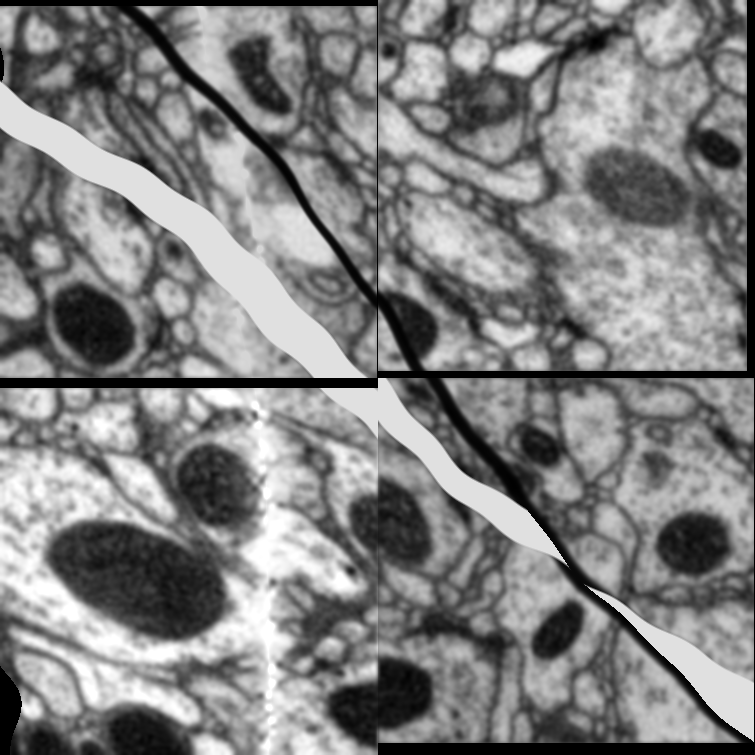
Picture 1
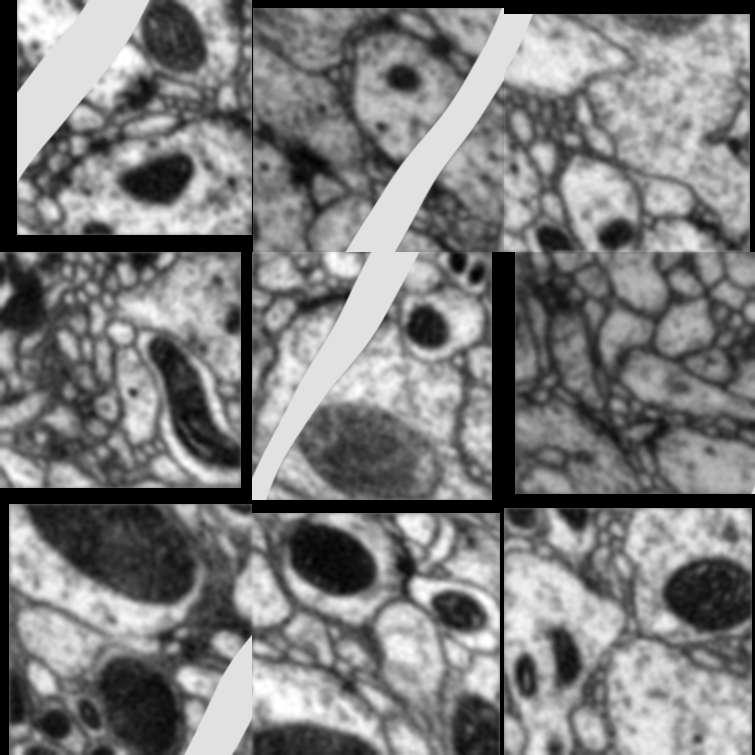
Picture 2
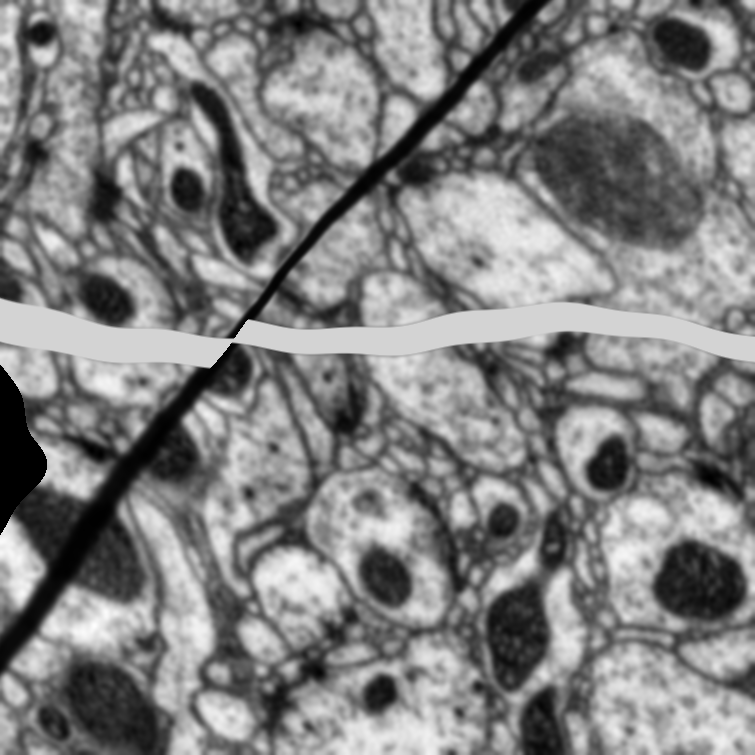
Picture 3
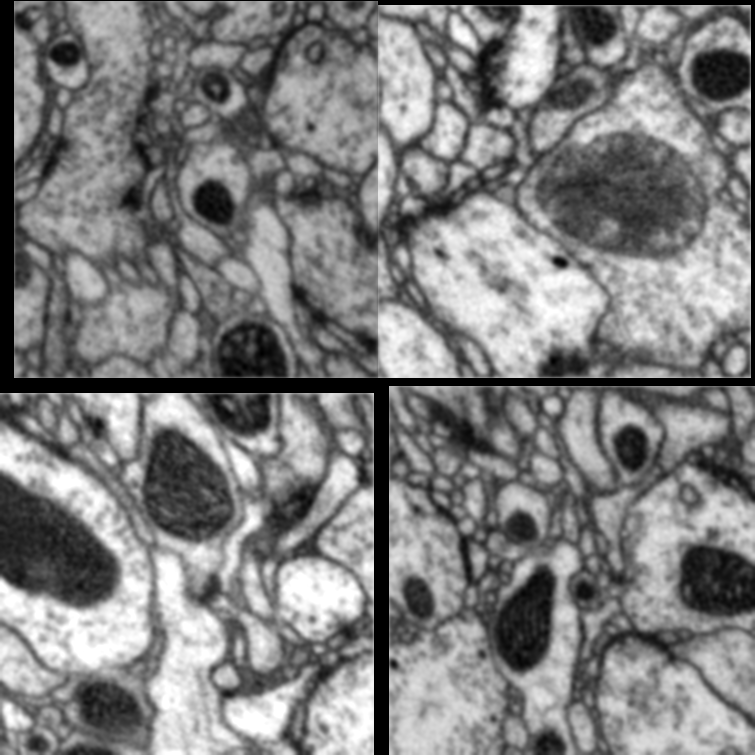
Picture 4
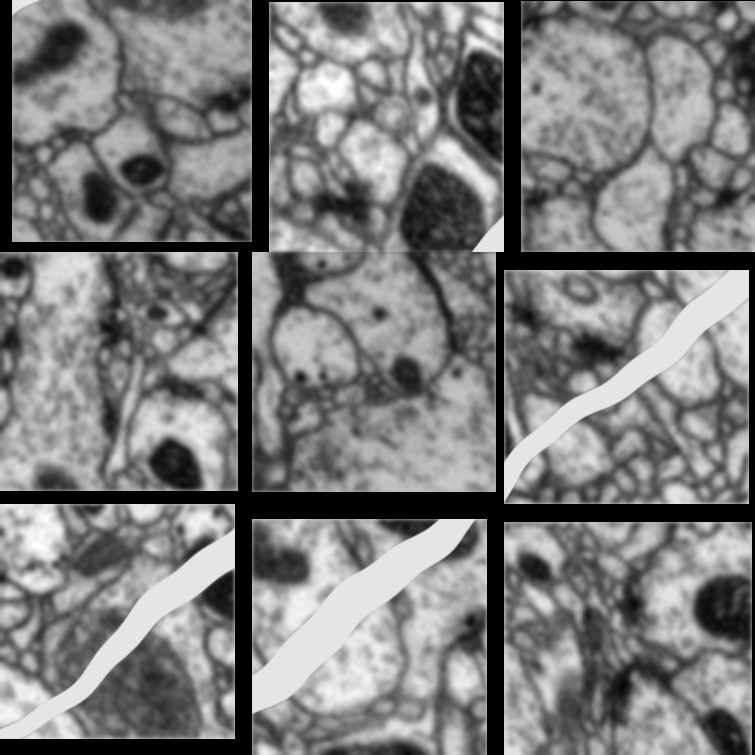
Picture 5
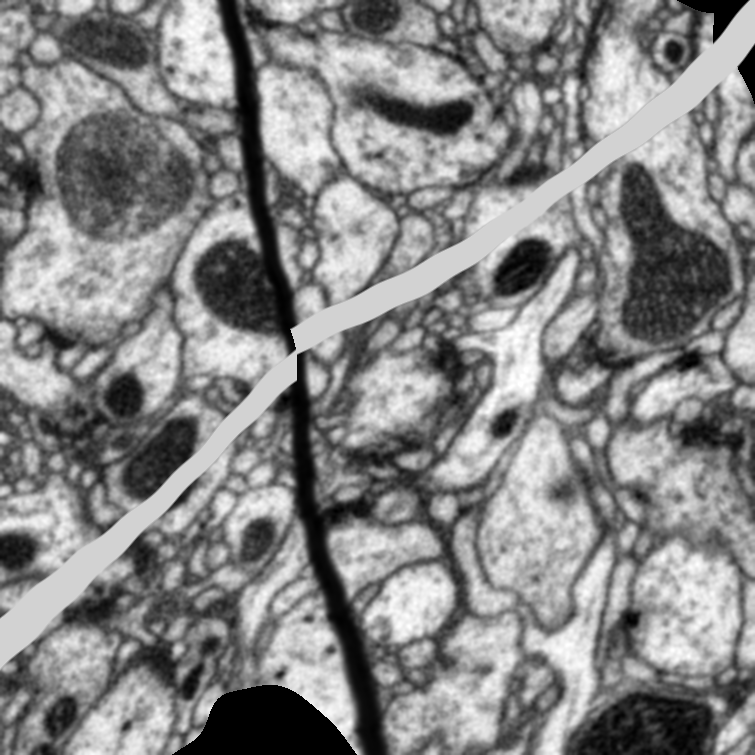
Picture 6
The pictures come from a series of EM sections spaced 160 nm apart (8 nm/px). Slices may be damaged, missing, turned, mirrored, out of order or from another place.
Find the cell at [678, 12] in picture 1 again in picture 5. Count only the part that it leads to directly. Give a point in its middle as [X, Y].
[226, 581]

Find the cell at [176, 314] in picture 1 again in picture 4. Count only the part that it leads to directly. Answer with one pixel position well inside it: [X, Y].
[242, 275]

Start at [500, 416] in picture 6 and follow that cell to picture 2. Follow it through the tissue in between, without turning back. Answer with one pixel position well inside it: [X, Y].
[465, 612]

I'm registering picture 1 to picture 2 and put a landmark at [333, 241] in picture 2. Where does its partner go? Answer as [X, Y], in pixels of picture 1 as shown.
[349, 505]

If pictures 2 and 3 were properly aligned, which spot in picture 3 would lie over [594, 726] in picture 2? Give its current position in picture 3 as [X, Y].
[581, 728]

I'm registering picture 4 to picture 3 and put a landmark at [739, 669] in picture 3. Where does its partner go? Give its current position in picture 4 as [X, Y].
[747, 670]

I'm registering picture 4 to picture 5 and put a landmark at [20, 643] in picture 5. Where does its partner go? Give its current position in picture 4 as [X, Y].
[513, 177]

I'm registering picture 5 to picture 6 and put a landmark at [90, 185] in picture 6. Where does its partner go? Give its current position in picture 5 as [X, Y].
[170, 703]

